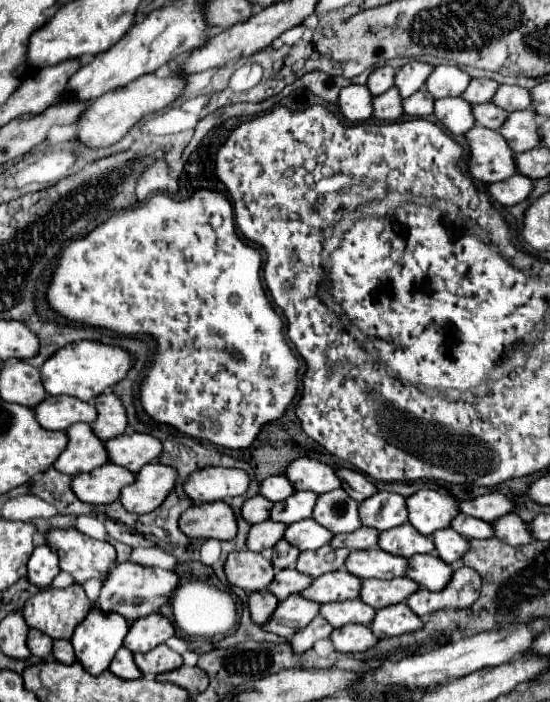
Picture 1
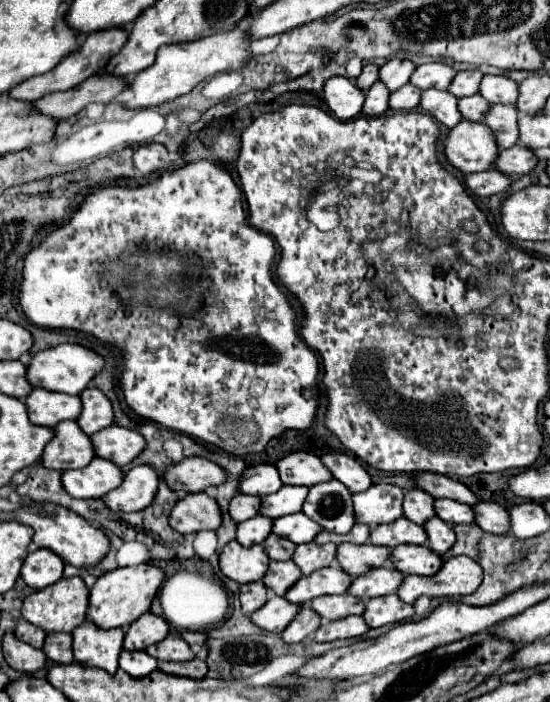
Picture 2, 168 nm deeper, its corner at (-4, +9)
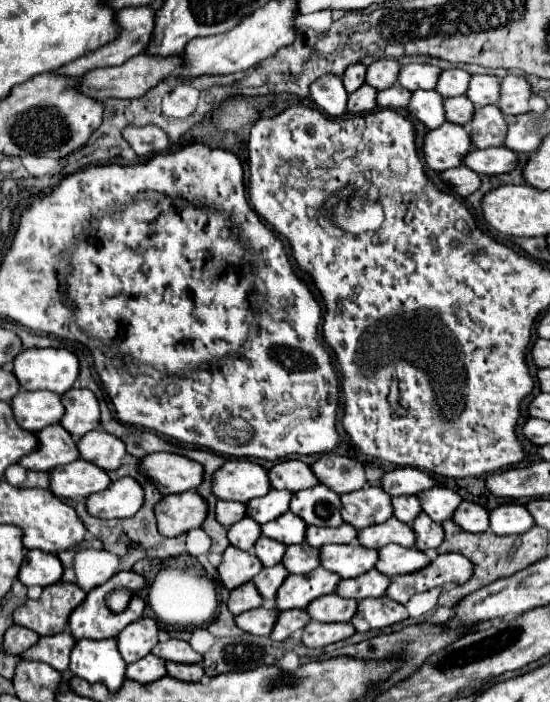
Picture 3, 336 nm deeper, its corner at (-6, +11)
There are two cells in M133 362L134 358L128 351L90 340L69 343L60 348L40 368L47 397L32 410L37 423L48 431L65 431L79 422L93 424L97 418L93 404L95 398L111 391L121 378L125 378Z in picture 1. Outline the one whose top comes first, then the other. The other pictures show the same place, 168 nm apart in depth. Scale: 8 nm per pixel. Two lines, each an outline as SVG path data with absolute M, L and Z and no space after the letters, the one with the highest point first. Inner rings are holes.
M82 340L65 345L42 363L40 377L47 396L67 395L93 403L101 393L111 391L121 378L127 376L134 358L119 347L100 342Z
M67 395L47 396L32 411L37 423L48 431L65 431L79 422L93 424L97 418L93 403Z

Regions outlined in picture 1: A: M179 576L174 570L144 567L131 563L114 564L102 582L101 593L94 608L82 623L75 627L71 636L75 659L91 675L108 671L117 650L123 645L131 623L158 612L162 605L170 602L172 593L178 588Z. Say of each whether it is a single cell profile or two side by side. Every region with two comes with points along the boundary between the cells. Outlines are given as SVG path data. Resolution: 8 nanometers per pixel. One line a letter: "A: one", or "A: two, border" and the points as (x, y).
A: two, border (94, 608), (106, 614), (118, 613), (129, 624)

